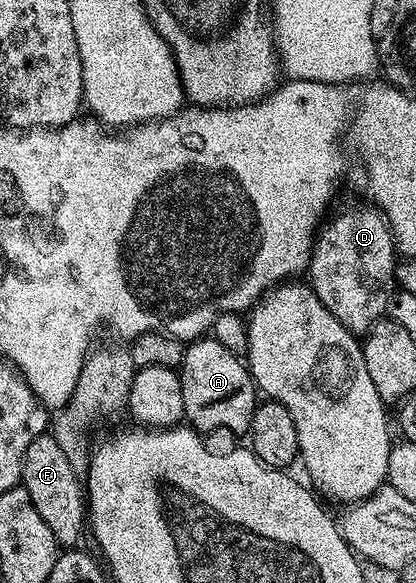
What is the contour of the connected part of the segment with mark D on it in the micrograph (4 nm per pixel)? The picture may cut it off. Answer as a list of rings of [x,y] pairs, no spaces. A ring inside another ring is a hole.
[[[362,204],[337,214],[335,218],[332,216],[322,226],[315,239],[309,266],[309,284],[317,299],[321,299],[323,306],[356,335],[365,335],[380,321],[388,312],[397,289],[397,250],[391,225],[374,205]]]

